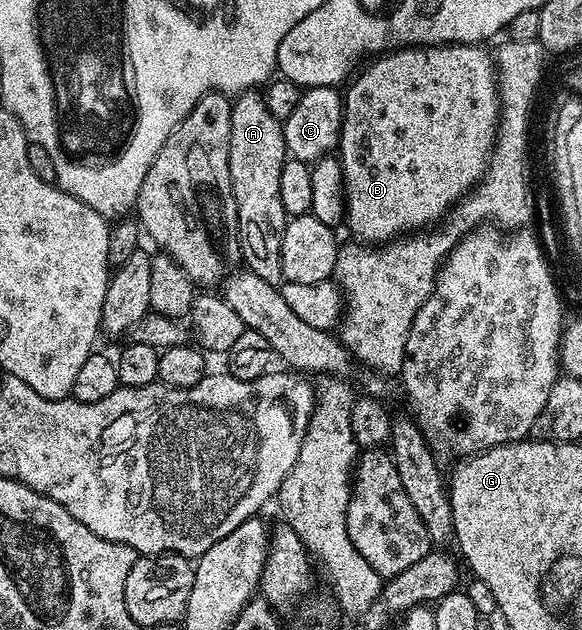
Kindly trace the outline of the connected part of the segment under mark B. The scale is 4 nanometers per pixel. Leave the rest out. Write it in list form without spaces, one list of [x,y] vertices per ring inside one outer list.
[[[446,43],[435,47],[402,47],[399,51],[387,51],[370,58],[348,80],[343,91],[341,136],[337,142],[337,151],[345,182],[345,218],[343,223],[344,226],[349,226],[349,231],[353,234],[350,236],[354,240],[365,245],[384,245],[408,236],[410,233],[432,228],[434,225],[440,224],[441,220],[449,214],[451,208],[460,203],[484,179],[486,171],[489,170],[493,144],[497,142],[497,124],[501,117],[501,97],[497,94],[495,59],[490,52],[488,55],[484,51],[485,49],[484,46],[475,43]]]

